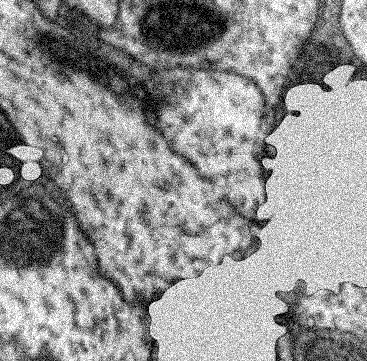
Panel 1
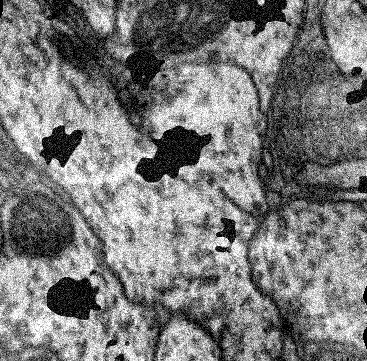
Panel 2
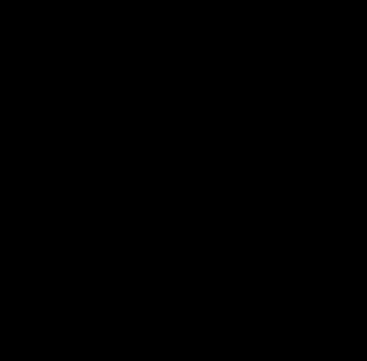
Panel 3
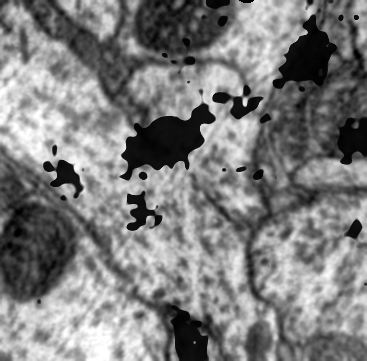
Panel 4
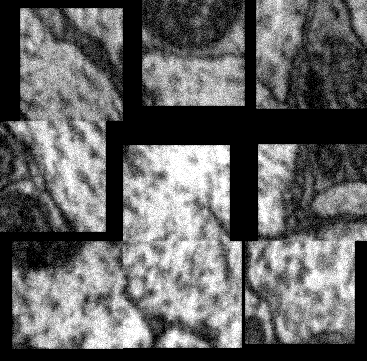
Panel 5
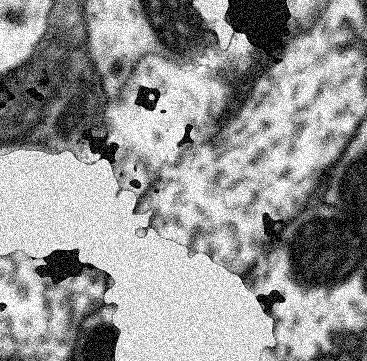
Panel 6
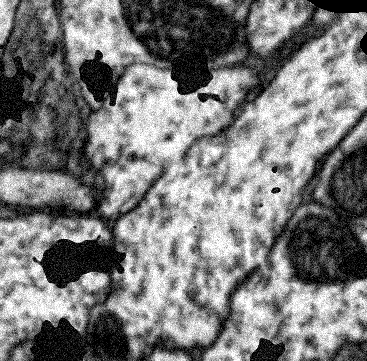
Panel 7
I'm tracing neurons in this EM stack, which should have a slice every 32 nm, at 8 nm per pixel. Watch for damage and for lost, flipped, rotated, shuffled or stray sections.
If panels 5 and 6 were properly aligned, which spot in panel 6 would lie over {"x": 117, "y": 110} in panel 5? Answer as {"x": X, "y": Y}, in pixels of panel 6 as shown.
{"x": 249, "y": 112}

